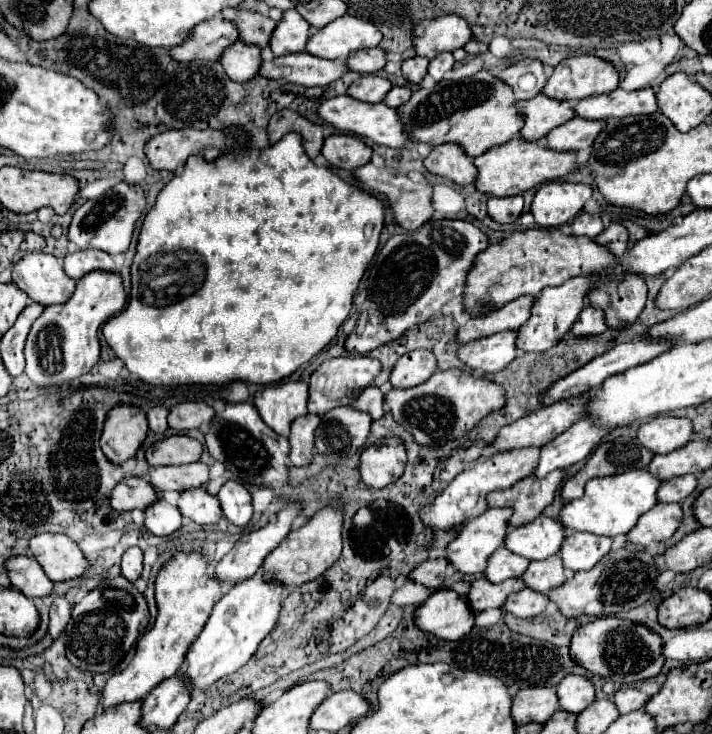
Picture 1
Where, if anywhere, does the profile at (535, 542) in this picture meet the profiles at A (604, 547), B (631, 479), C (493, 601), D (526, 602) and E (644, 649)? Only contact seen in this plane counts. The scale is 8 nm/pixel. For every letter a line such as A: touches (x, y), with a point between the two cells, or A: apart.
A: touches (563, 542)
B: touches (562, 524)
C: apart
D: apart
E: apart

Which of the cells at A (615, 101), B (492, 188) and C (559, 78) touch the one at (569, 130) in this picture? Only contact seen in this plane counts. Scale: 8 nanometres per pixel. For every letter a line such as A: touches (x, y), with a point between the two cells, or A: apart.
A: touches (589, 119)
B: touches (555, 150)
C: apart

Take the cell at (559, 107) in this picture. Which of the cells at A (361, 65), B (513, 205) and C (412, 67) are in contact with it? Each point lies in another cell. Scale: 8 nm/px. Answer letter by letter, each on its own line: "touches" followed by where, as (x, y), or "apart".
A: apart
B: apart
C: apart

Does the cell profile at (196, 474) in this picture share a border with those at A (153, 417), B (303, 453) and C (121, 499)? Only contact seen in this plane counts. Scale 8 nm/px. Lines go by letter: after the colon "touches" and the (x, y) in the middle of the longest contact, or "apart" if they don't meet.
A: apart
B: apart
C: touches (153, 486)

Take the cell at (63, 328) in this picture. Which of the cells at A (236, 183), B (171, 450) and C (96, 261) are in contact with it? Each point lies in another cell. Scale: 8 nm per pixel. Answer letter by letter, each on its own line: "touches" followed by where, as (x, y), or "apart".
A: touches (114, 315)
B: apart
C: touches (97, 270)

